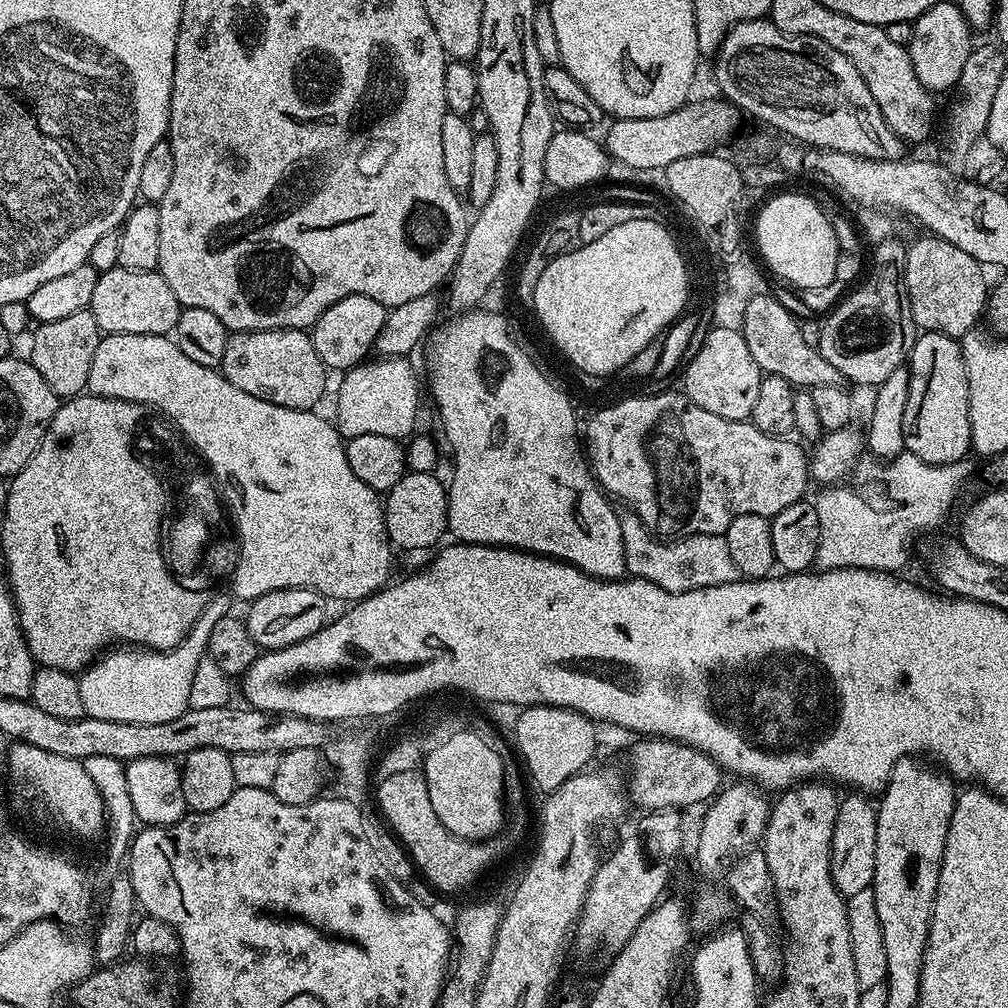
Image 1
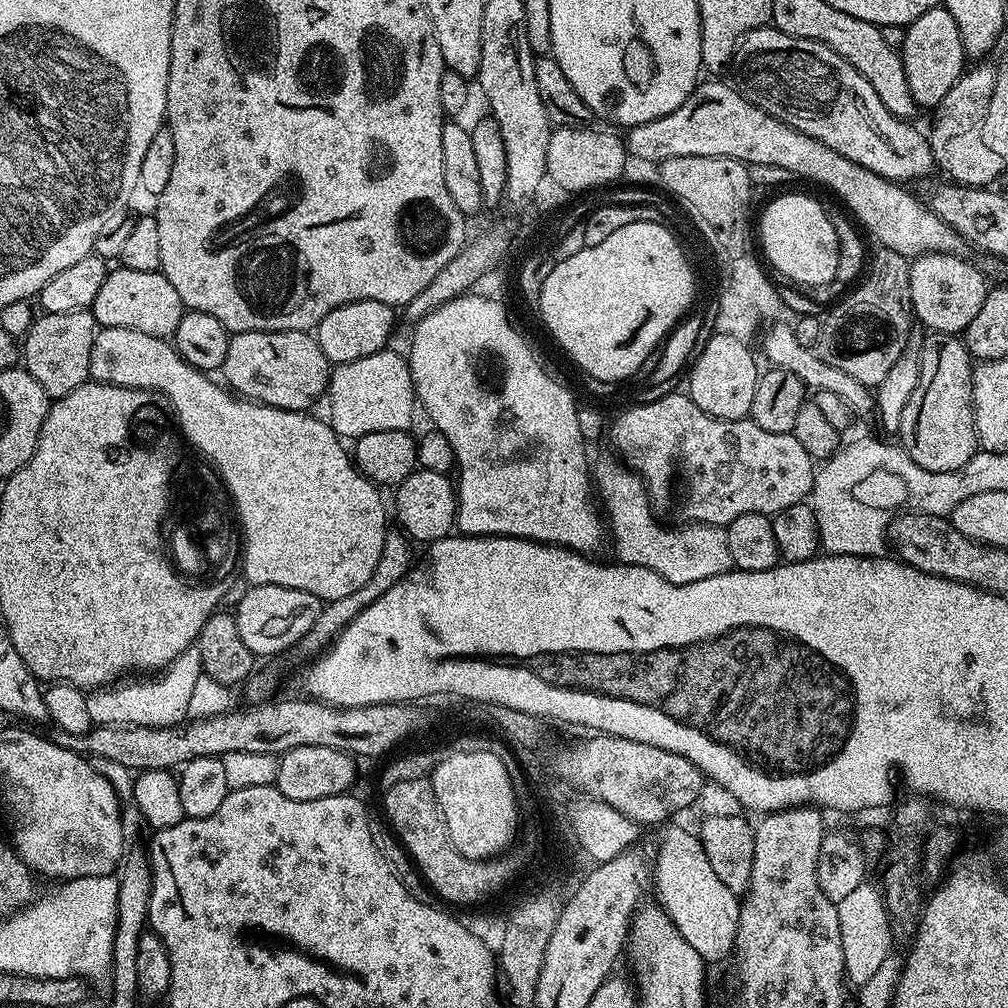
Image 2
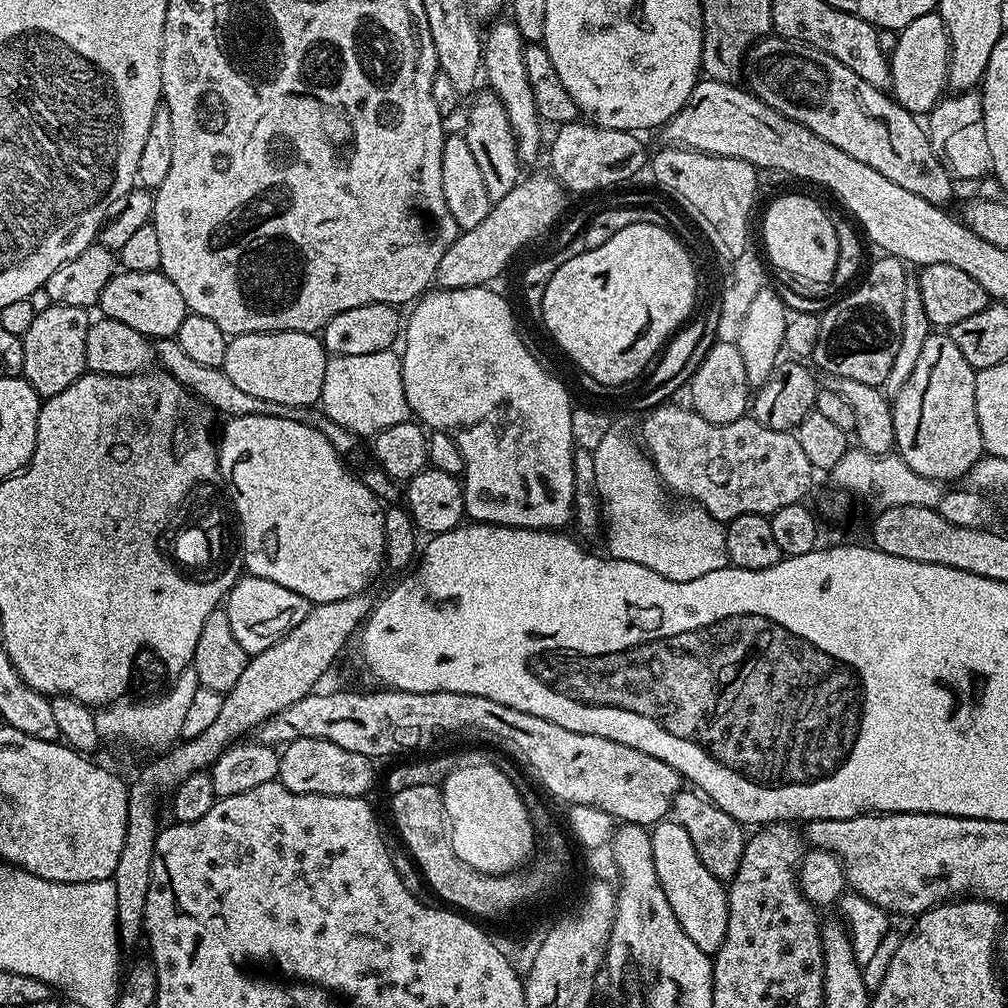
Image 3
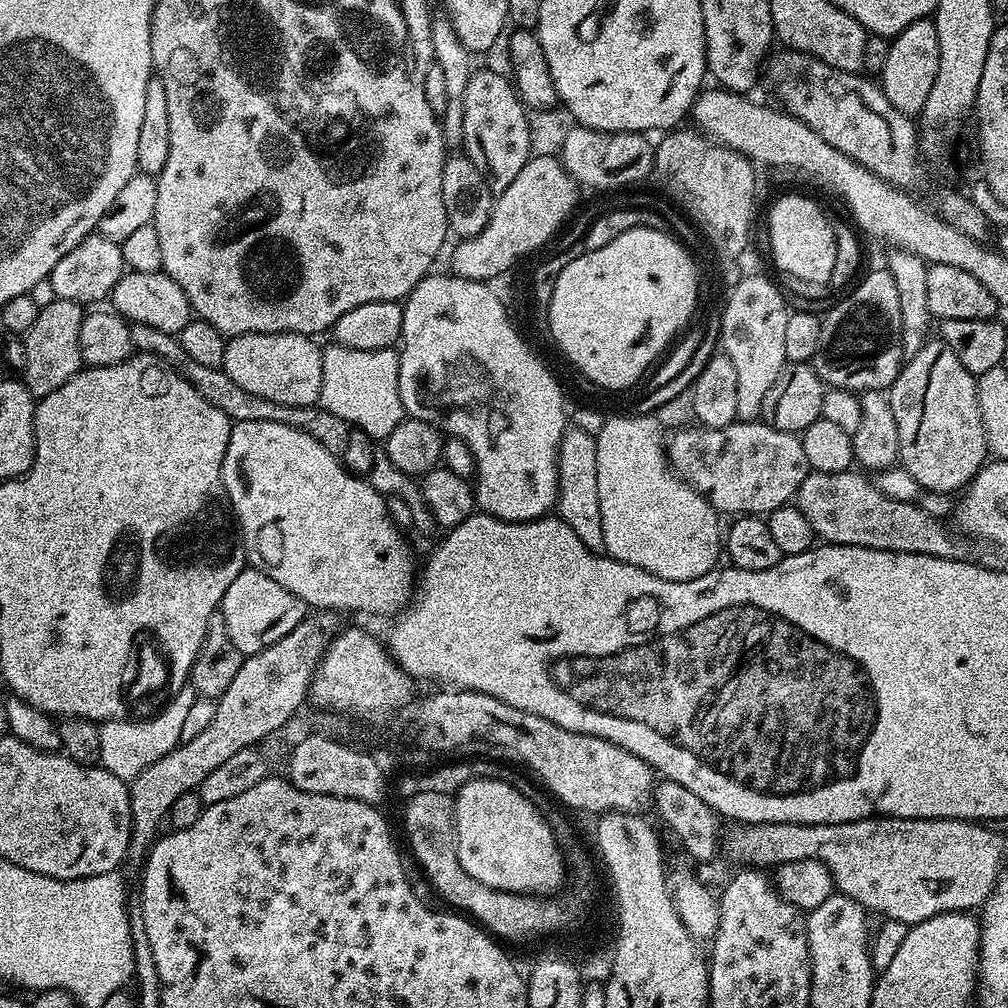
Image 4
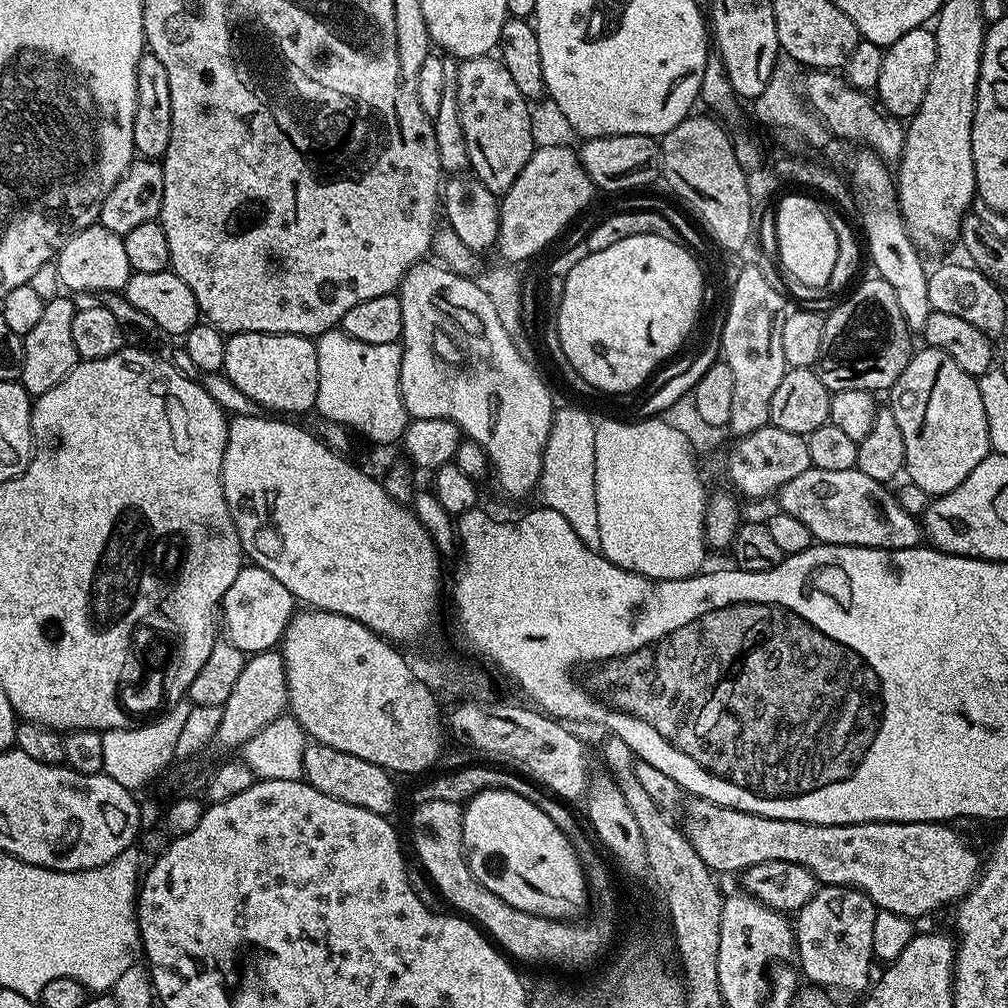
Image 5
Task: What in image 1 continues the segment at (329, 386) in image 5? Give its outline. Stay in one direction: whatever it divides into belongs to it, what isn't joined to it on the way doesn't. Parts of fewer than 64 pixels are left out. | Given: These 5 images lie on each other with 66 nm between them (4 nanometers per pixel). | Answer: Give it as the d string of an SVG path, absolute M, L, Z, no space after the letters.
M380 358L377 359L377 364L373 362L365 362L355 368L347 369L343 373L344 381L340 384L340 393L336 396L336 412L340 415L338 419L338 431L341 437L351 438L354 436L361 436L362 434L386 434L386 438L394 438L398 441L403 441L405 438L413 435L414 429L412 427L416 424L416 411L420 408L420 384L416 381L416 372L412 369L412 360L408 358Z

